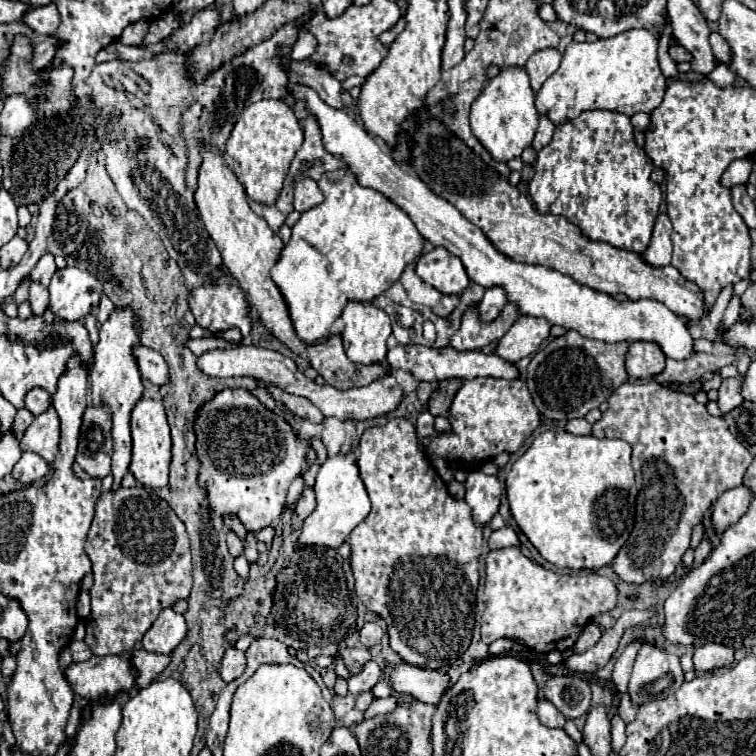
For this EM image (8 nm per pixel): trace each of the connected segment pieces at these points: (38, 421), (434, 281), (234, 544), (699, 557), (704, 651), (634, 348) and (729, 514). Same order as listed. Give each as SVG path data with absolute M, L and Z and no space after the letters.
M50 405L44 413L34 417L32 425L26 429L20 441L20 449L34 451L48 463L52 463L58 453L58 441L60 441L60 421L56 417L56 409L52 409Z
M444 247L424 253L416 263L416 275L442 295L460 295L470 283L462 261Z
M232 531L226 533L226 543L228 543L228 551L230 551L232 557L244 555L244 545L242 545L242 541L240 541Z
M702 539L702 543L700 543L698 549L694 551L694 563L696 563L696 565L704 563L704 561L710 557L710 553L712 553L712 545L710 545L710 541L708 541L708 539Z
M706 643L694 651L694 669L712 671L718 667L728 667L734 661L734 649L720 643Z
M636 341L626 353L626 371L634 379L650 379L664 369L664 353L656 343Z
M744 485L730 489L718 497L712 509L712 525L718 535L724 533L728 525L734 525L748 511L750 499L752 499L752 493Z

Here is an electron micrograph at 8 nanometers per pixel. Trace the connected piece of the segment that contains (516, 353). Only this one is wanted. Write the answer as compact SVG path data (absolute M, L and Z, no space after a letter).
M522 315L508 333L498 343L498 355L510 363L520 361L540 349L540 345L550 337L552 323L544 317Z

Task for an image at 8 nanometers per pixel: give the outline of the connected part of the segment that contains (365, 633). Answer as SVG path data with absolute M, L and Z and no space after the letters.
M364 623L364 627L360 629L360 641L364 647L374 647L380 643L384 635L384 629L378 625L378 623Z

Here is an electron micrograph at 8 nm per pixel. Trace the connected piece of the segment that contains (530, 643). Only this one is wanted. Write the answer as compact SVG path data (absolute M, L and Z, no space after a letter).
M506 547L490 551L486 557L486 587L484 587L484 615L482 615L482 639L494 643L500 637L514 639L524 647L548 653L552 649L564 651L574 647L582 629L602 613L608 613L618 603L618 589L612 579L598 573L556 573L528 559L518 547Z

